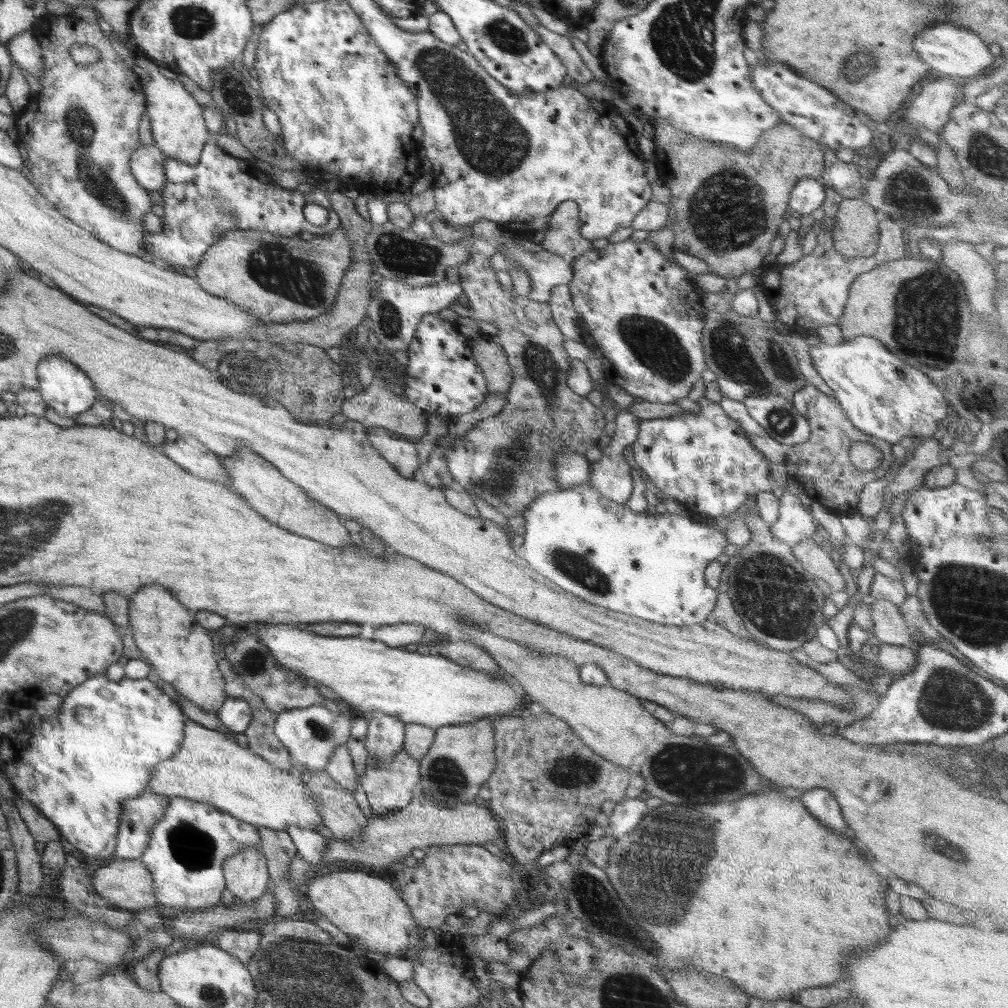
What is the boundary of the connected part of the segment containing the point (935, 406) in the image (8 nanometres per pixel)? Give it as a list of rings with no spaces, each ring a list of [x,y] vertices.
[[[858,336],[836,346],[821,342],[809,348],[809,355],[814,369],[834,392],[851,424],[870,436],[890,442],[892,445],[900,444],[904,438],[930,439],[936,432],[938,422],[947,416],[949,404],[942,391],[924,373],[896,358],[877,338]]]

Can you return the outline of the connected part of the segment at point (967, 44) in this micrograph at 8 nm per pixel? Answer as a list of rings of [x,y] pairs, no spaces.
[[[936,24],[920,32],[911,44],[917,52],[919,59],[945,76],[972,77],[976,74],[983,74],[983,70],[990,65],[997,65],[995,56],[990,52],[989,45],[972,31],[948,24]]]

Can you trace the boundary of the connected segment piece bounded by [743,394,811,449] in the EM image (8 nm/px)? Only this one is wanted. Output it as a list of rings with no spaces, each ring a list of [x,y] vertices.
[[[752,395],[744,401],[749,415],[780,445],[790,449],[808,441],[810,428],[790,401],[780,395]]]

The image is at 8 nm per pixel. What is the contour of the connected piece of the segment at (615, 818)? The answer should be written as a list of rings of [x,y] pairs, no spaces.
[[[640,797],[626,798],[618,802],[609,816],[609,826],[606,829],[606,834],[611,834],[614,839],[620,839],[621,836],[634,830],[648,810],[651,809],[646,806],[645,802],[646,800]]]

